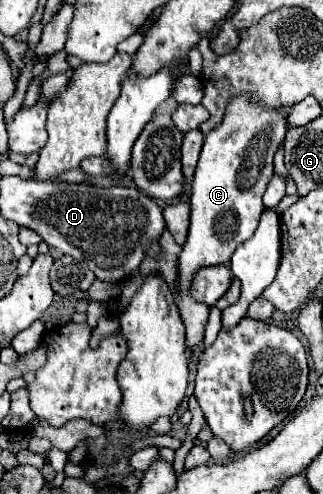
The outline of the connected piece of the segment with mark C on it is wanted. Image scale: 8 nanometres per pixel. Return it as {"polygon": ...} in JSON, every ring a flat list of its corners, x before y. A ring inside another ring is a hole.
{"polygon":[[243,93,229,101,221,125,205,135,203,151,191,183,189,235,177,259,177,279,173,289,175,305,179,309,181,321,185,323,185,345,189,351,201,345,203,331,209,319,209,305,201,305,193,299,191,281,195,273,203,267,229,263,237,245,241,245,255,233,259,217,265,211,261,197,267,181,273,175,273,157,277,147,283,145,285,133,287,107,261,109,247,93]]}

